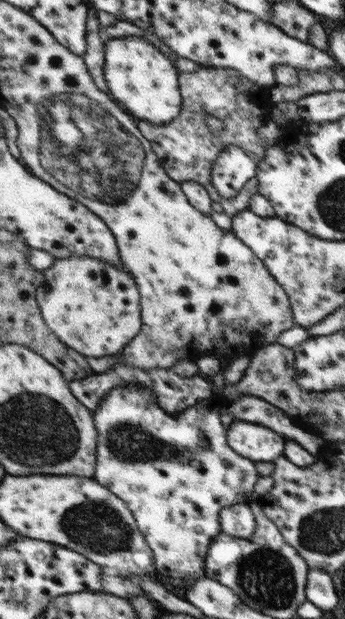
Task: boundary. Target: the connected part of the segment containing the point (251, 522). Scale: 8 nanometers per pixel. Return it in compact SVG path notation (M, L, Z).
M248 503L227 506L219 512L220 532L248 538L255 532L256 518Z

